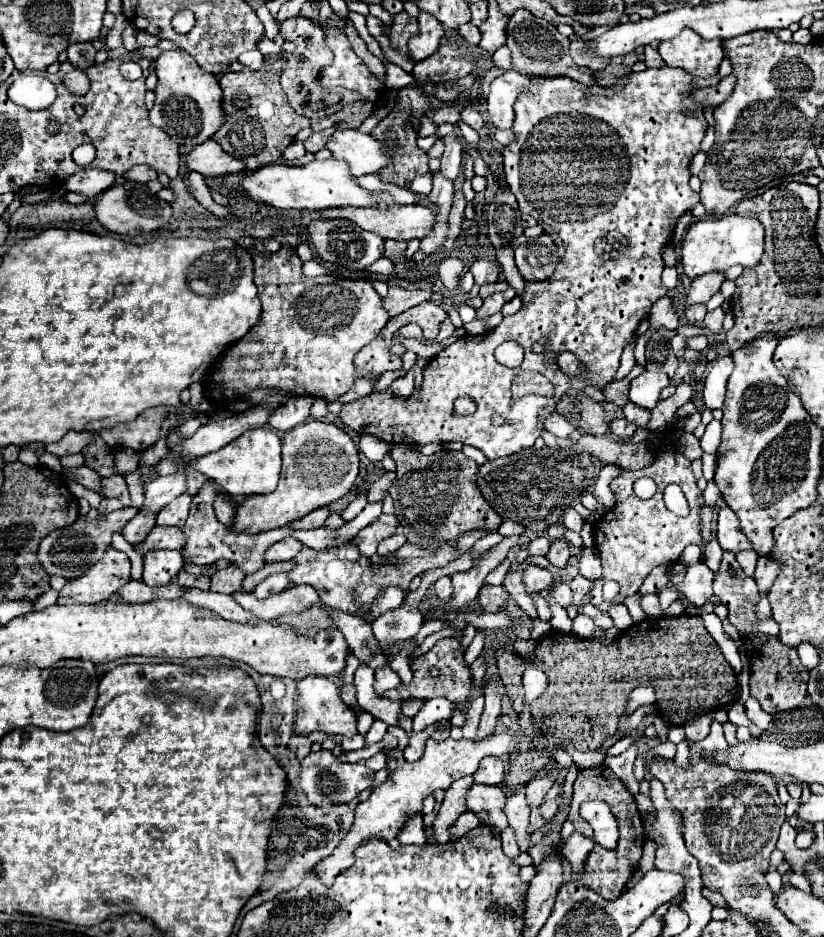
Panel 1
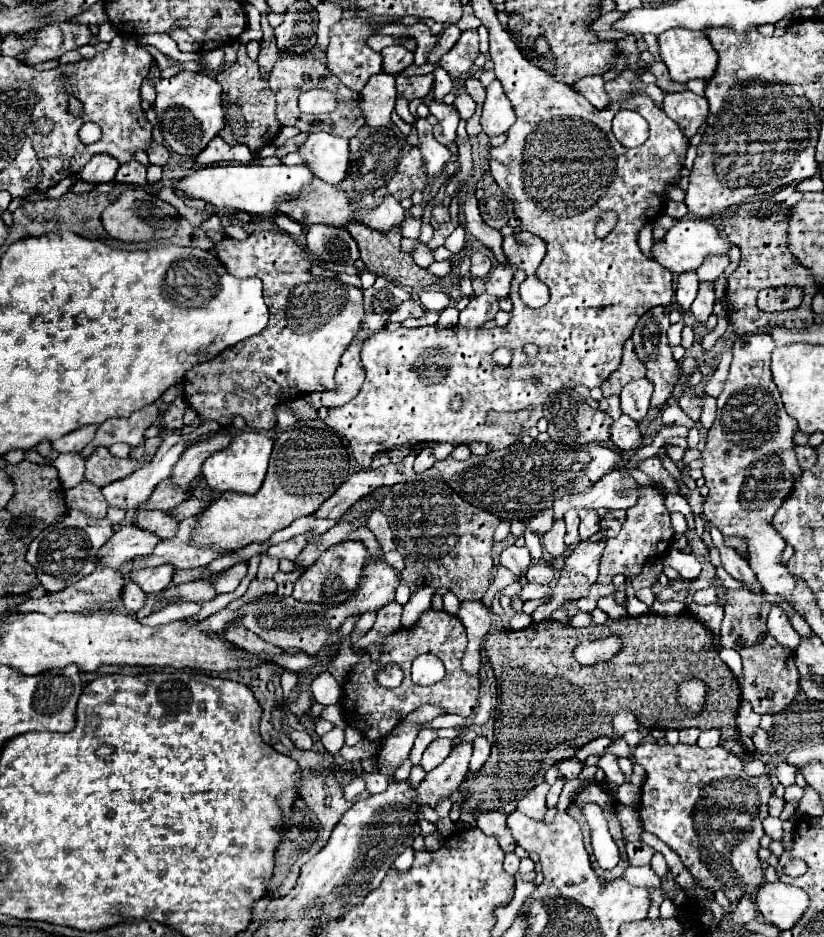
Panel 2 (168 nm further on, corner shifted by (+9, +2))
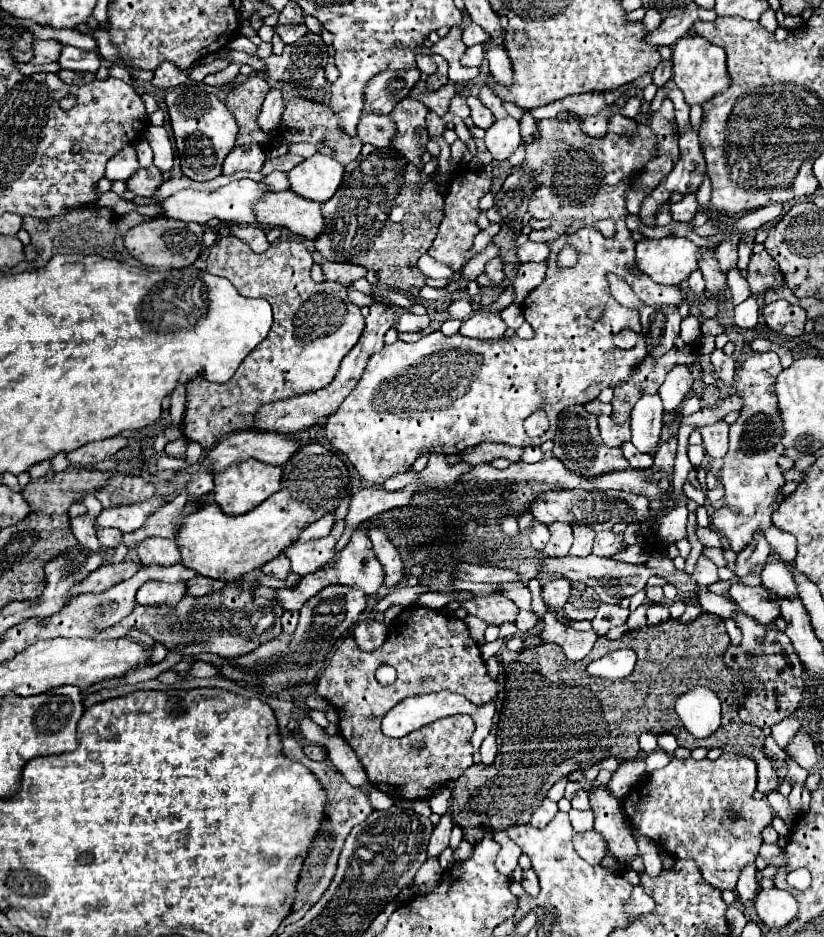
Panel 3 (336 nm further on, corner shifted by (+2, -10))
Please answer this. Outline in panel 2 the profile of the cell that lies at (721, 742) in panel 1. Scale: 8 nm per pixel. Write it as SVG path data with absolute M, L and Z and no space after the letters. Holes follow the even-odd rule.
M640 743L634 749L634 761L646 769L638 807L644 829L672 847L702 887L722 889L730 901L738 901L744 893L752 895L764 883L756 851L772 795L768 775L748 777L742 759L722 745L702 749L680 743Z

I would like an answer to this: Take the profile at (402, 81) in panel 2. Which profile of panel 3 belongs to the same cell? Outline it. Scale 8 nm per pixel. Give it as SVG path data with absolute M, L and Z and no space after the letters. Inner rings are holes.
M413 97L401 99L389 113L397 125L397 135L391 141L391 147L403 153L417 167L423 167L419 157L425 151L425 143L429 141L427 127L425 127L427 113L429 109Z

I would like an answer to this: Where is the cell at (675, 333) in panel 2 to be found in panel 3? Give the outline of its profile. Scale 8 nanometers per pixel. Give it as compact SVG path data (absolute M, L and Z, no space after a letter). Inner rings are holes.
M687 317L681 321L681 339L687 343L687 345L695 345L699 343L701 339L701 323L695 319L695 317Z

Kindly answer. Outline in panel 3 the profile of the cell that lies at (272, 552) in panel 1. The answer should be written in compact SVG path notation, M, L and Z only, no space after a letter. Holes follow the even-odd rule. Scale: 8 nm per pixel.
M339 521L335 527L335 533L331 533L329 537L323 539L311 539L307 543L293 543L291 547L285 549L285 555L291 561L291 571L297 575L307 575L317 571L325 561L331 559L333 555L333 547L337 543L337 539L341 537L345 523Z

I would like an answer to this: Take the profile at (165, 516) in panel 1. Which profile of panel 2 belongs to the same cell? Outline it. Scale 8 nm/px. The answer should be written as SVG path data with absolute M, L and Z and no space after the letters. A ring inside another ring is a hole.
M138 511L132 525L158 535L160 539L172 539L178 533L178 523L166 511Z

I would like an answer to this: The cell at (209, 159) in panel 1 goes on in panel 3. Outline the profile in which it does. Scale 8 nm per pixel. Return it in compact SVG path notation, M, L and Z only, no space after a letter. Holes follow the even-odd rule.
M243 145L243 147L235 147L223 163L223 175L231 175L239 169L245 171L261 171L263 163L267 161L265 149L261 145Z

